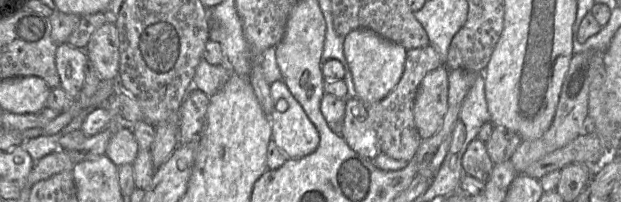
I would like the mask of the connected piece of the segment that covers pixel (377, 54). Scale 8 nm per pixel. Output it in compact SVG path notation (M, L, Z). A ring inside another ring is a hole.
M356 29L348 33L344 38L343 51L352 74L356 97L365 105L385 98L402 77L407 50L371 30Z

